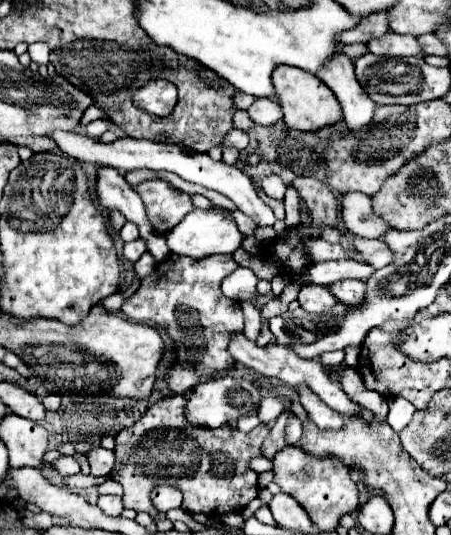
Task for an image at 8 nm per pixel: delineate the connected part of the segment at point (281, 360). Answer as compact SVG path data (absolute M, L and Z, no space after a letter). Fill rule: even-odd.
M234 337L228 345L228 351L230 355L236 359L236 363L242 363L250 369L254 369L256 373L260 373L267 378L275 378L282 383L286 383L288 387L300 387L300 385L306 385L310 387L328 407L332 407L334 411L342 413L342 417L364 417L366 421L372 421L372 419L378 419L372 411L366 411L364 407L360 407L358 403L354 403L340 387L338 381L334 381L328 371L324 369L324 365L320 361L304 361L300 357L296 357L296 353L290 349L290 347L284 347L284 345L278 345L274 343L271 347L258 347L256 343L248 341L246 337Z

